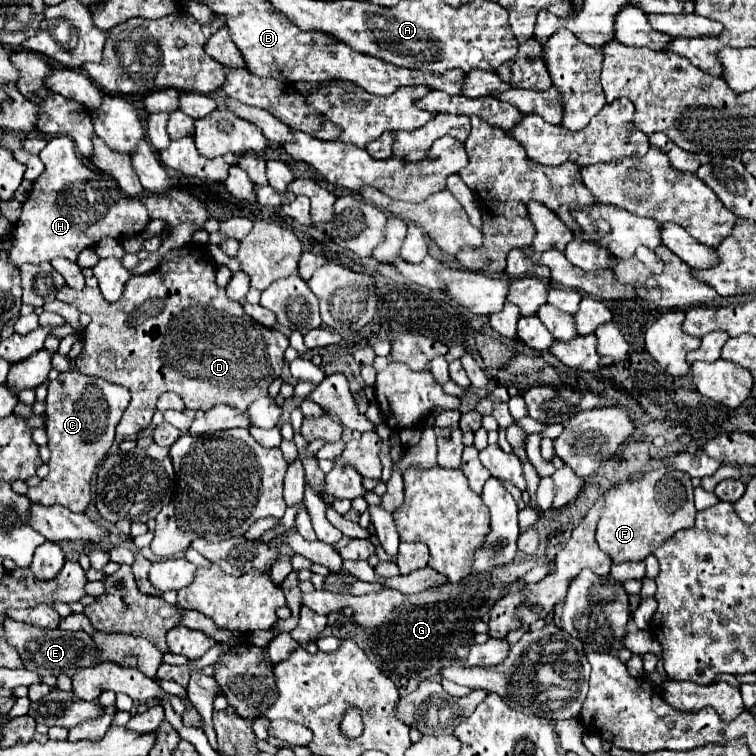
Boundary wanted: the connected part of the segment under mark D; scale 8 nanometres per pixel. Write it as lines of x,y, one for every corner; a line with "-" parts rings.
194,248
194,250
186,250
186,254
180,256
176,262
162,262
162,266
158,266
158,268
156,268
154,272
150,272
150,274
132,276
132,278
128,280
126,288
124,288
122,300
118,300
118,302
114,302
114,304
108,304
108,302
102,298
102,294
100,294
98,288
74,290
74,288
70,288
70,286
62,286
62,288
58,290
58,300
64,300
64,302
76,306
80,312
90,314
90,318
92,318
92,322
90,322
90,324
84,328
84,332
82,332
82,344
84,344
84,348
82,348
80,356
76,358
76,368
78,368
78,372
82,372
82,374
86,374
86,376
98,376
98,378
102,378
102,380
106,380
106,382
124,386
124,388
128,388
128,390
132,392
130,412
124,412
124,416
122,416
118,428
116,428
116,434
118,434
118,436
136,436
138,432
142,432
142,430
150,424
150,420
152,420
152,412
156,410
156,400
158,400
158,396
160,396
162,392
166,392
166,390
178,392
178,396
182,396
184,404
186,404
188,408
192,408
192,410
200,410
200,408
202,408
202,410
210,410
210,408
216,406
216,404
226,404
226,406
236,406
240,412
246,412
248,404
254,402
254,400
260,398
260,396
266,396
266,394
268,394
268,386
280,376
280,370
282,370
282,366
284,366
284,350
288,348
288,338
286,338
284,334
280,334
278,330
274,330
274,328
264,328
262,324
258,324
256,320
252,320
250,316
246,316
244,310
242,310
242,306
238,306
236,302
230,302
230,300
226,298
226,290
224,290
224,288
218,288
216,282
214,282
214,278
216,278
214,262
212,262
208,256
206,256
206,260
204,260
202,252

